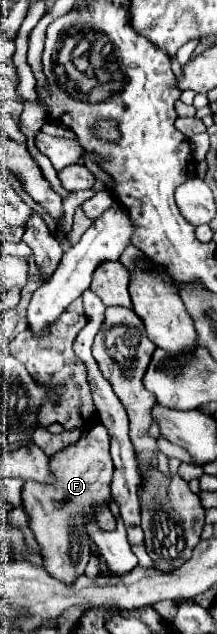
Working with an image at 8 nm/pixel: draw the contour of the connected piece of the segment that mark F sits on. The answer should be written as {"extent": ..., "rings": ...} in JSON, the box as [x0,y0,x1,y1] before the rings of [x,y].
{"extent":[23,423,113,583],"rings":[[[101,423],[85,427],[77,443],[49,457],[53,481],[23,483],[23,509],[29,515],[29,529],[35,533],[37,543],[43,549],[45,571],[63,583],[73,583],[77,575],[85,573],[85,565],[91,557],[91,537],[87,533],[87,521],[95,521],[97,509],[107,507],[111,501],[111,473],[113,463],[109,455],[109,435]]]}

